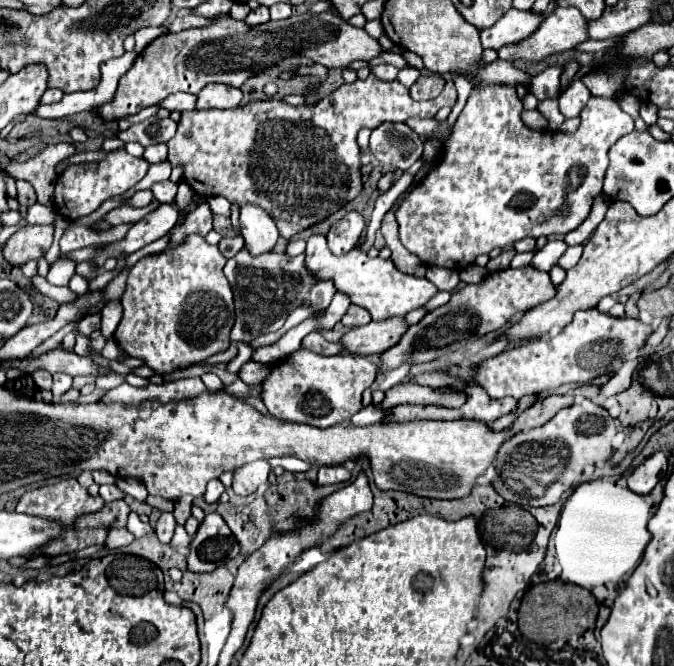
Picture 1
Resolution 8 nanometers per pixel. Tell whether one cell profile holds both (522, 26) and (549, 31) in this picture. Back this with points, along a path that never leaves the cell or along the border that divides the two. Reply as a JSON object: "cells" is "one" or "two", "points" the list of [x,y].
{"cells":"two","points":[[498,51],[506,44],[515,44],[517,41],[531,36],[540,27],[540,24],[544,23],[548,12]]}

